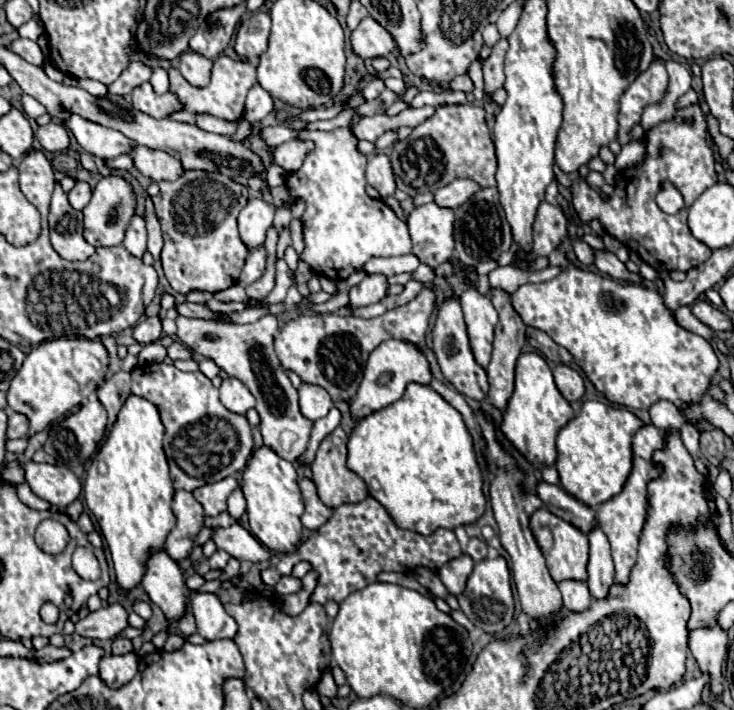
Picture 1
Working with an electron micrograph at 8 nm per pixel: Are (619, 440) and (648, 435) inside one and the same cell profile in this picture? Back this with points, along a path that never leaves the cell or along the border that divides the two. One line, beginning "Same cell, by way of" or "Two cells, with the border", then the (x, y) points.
Two cells, with the border (596, 509), (602, 503), (608, 501), (608, 499), (612, 499), (612, 497), (622, 492), (632, 472), (632, 443), (634, 435), (645, 425)

